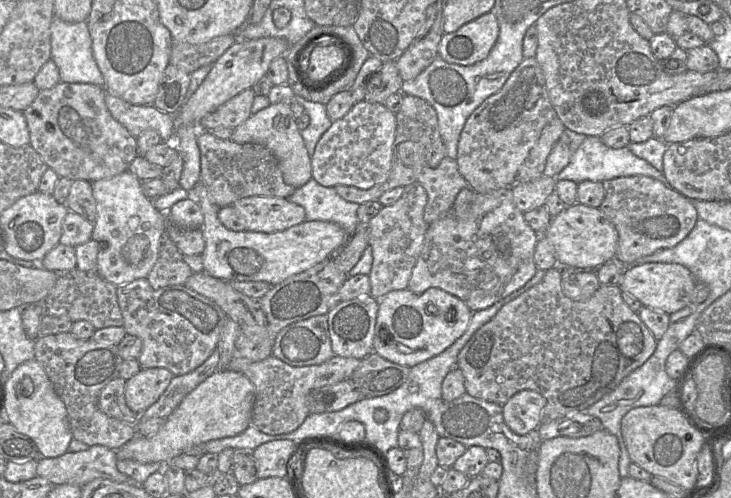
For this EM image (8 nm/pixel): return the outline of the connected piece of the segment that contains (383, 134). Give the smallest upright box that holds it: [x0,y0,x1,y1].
[311,99,396,189]

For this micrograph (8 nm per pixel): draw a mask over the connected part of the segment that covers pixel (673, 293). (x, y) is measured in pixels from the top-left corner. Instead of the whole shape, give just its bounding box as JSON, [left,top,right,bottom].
[619,262,696,315]

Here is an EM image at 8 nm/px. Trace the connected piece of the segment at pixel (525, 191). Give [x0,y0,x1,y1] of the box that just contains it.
[512,175,557,213]

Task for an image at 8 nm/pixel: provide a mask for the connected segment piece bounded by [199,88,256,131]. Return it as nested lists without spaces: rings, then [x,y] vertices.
[[[248,88],[237,94],[212,113],[206,115],[199,123],[199,129],[212,131],[219,127],[234,129],[251,115],[255,92]]]

